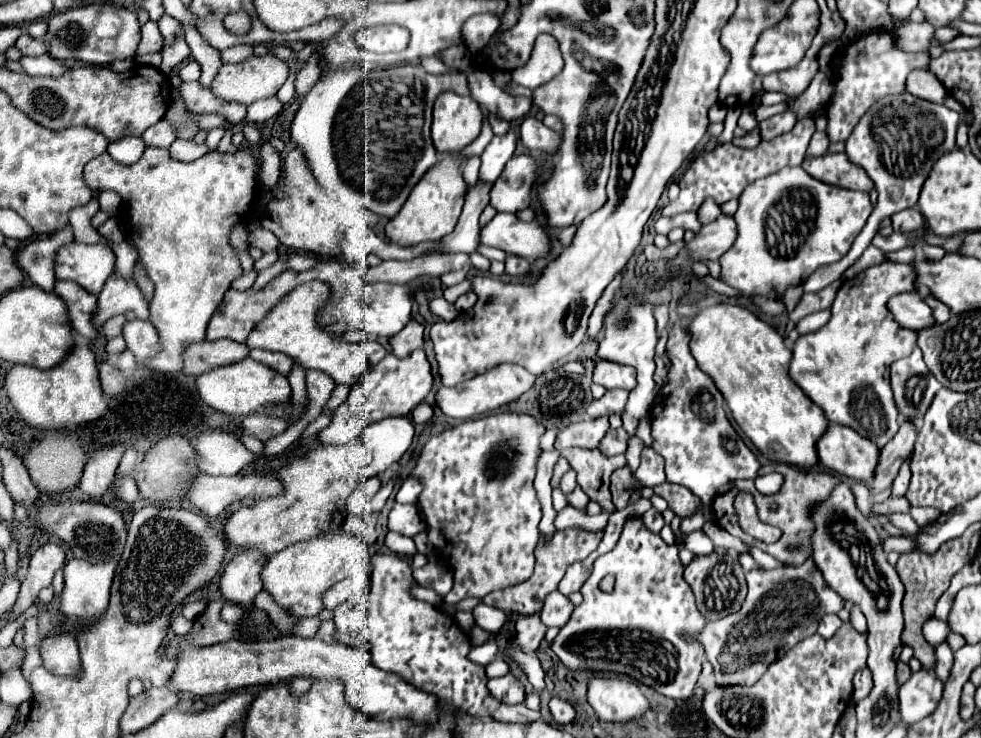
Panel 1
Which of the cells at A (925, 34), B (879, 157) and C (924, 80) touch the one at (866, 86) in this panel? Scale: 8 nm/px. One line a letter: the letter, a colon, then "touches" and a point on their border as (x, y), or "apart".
A: touches (903, 50)
B: touches (869, 108)
C: touches (908, 75)

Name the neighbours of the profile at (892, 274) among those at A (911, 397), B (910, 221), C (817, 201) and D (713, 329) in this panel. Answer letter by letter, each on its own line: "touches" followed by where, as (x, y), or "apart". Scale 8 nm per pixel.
A: touches (890, 383)
B: apart
C: apart
D: touches (803, 390)

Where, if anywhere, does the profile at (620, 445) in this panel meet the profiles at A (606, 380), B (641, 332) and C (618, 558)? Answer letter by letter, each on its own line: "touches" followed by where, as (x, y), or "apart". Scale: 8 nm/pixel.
A: apart
B: touches (626, 431)
C: apart

